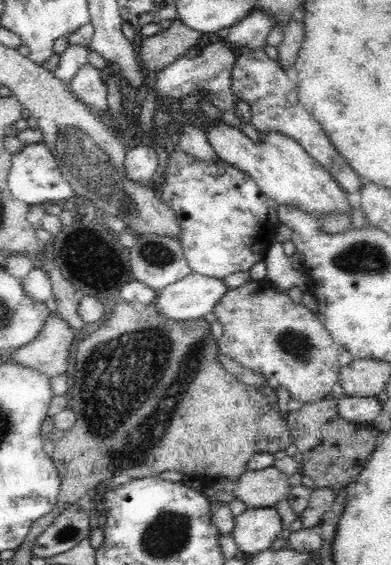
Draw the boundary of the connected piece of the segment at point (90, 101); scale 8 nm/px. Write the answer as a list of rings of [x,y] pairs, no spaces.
[[[86,63],[69,82],[68,90],[95,113],[108,109],[107,83],[100,78],[99,70]]]

